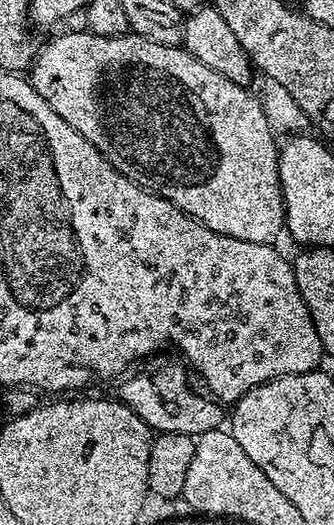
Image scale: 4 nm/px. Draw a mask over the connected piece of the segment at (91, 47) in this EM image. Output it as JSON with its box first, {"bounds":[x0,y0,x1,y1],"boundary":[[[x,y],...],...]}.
{"bounds":[30,32,285,244],"boundary":[[[131,32],[118,36],[64,34],[41,54],[39,51],[30,67],[30,81],[38,96],[70,128],[90,140],[122,176],[161,194],[206,228],[238,240],[269,244],[284,234],[279,227],[285,219],[279,182],[280,151],[263,101],[257,95],[255,98],[249,87],[239,86],[202,64],[183,46],[158,44]]]}

